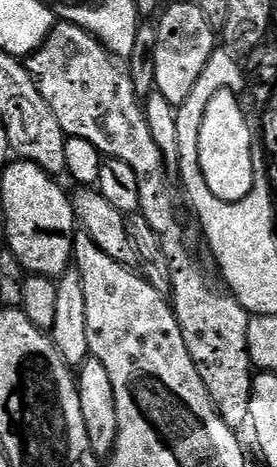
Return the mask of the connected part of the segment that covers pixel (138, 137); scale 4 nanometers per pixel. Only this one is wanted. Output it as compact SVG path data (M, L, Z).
M63 22L55 23L48 38L44 38L42 45L25 61L32 82L36 82L36 90L40 90L40 98L48 102L48 110L52 110L56 122L60 122L67 137L84 138L84 142L92 142L92 146L96 146L96 150L100 150L105 159L128 162L128 166L132 166L132 171L140 182L140 215L161 236L164 254L172 261L168 299L176 314L180 334L184 334L184 346L188 346L188 354L192 354L192 362L196 362L196 374L200 374L200 382L204 382L204 390L208 390L208 398L212 398L212 406L222 421L232 429L245 429L250 422L248 406L252 402L252 382L256 375L250 362L246 337L251 315L242 309L240 302L236 302L233 296L225 291L217 292L210 285L205 270L189 256L190 244L186 241L186 228L178 217L178 204L174 201L174 192L166 177L166 159L162 157L160 146L156 146L152 139L143 101L134 92L129 71L118 64L121 63L111 56L91 32Z

